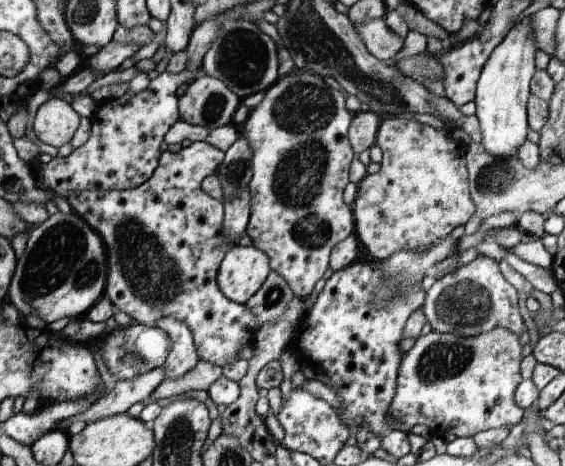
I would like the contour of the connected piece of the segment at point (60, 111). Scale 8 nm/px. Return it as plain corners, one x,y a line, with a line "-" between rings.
50,97
38,108
35,119
33,119
31,135
34,139
39,139
59,149
73,139
80,119
81,117
70,103
61,98

